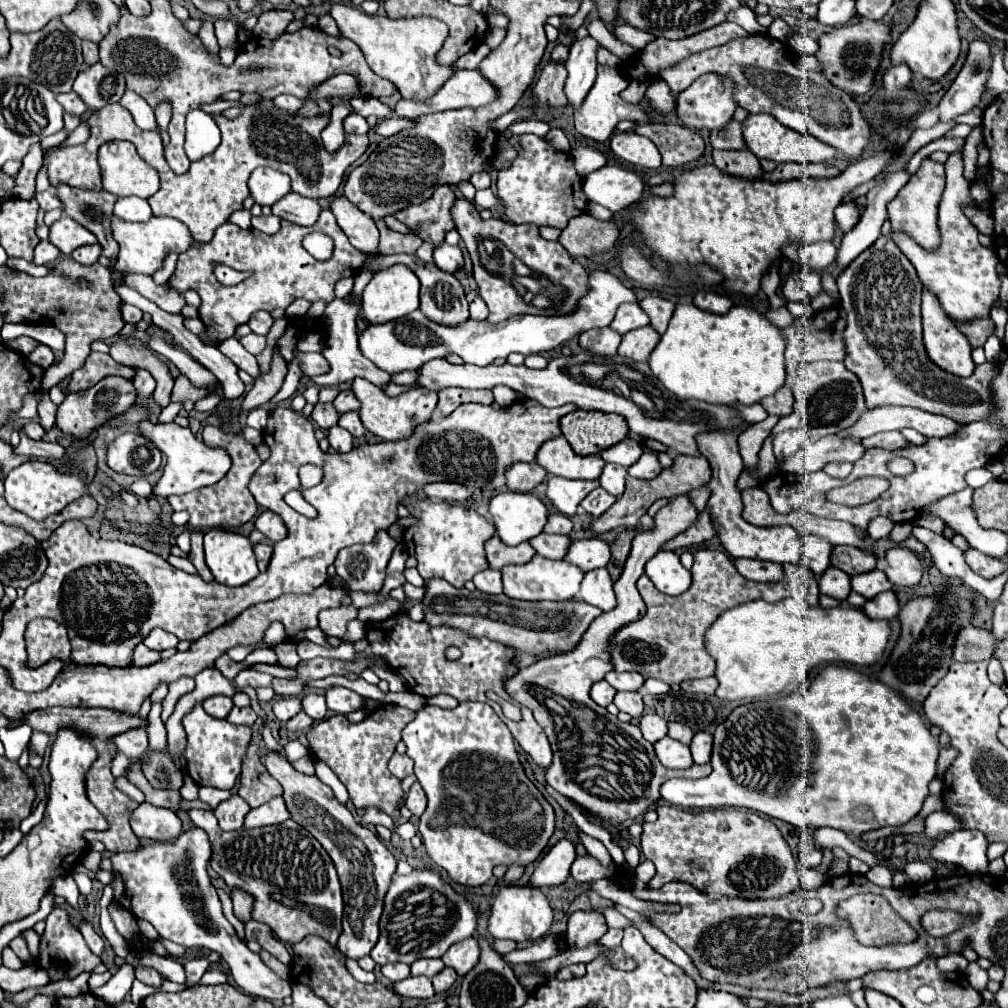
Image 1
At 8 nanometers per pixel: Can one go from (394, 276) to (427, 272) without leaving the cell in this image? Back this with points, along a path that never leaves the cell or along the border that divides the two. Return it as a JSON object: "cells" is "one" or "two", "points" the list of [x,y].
{"cells":"two","points":[[373,272],[389,268],[394,264],[405,264],[408,268],[411,268],[411,271],[415,273],[415,275],[419,278],[420,281],[419,310]]}

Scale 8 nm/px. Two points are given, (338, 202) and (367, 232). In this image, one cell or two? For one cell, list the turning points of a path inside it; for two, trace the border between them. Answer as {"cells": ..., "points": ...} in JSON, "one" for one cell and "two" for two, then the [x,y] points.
{"cells":"one","points":[[352,220]]}

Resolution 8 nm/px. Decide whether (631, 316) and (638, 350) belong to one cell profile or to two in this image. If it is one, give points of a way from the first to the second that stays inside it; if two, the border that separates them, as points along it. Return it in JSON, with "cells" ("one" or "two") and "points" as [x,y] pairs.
{"cells":"two","points":[[622,336],[626,335],[627,333],[630,333],[631,331],[634,331],[635,329],[640,329],[641,327],[646,327],[647,325],[650,325]]}

